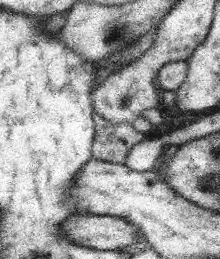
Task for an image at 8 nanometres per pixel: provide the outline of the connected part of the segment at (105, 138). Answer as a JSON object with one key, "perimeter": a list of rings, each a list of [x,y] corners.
{"perimeter":[[[96,111],[97,138],[93,158],[117,164],[127,164],[133,148],[147,140],[133,123],[112,125]]]}

